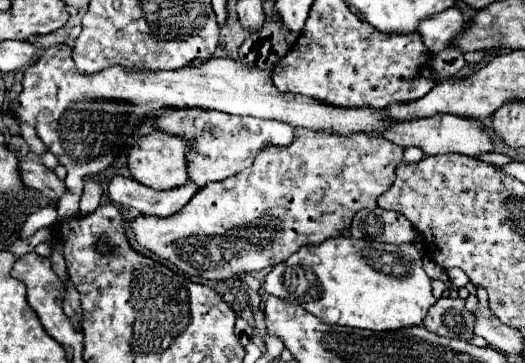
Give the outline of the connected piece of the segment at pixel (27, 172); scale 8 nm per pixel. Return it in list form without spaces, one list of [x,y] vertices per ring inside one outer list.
[[[20,157],[20,177],[22,177],[22,183],[30,189],[38,189],[42,191],[48,199],[54,199],[58,201],[64,193],[66,193],[66,187],[64,187],[64,181],[60,181],[56,177],[54,171],[46,169],[42,163],[38,161],[32,161],[28,157]]]

